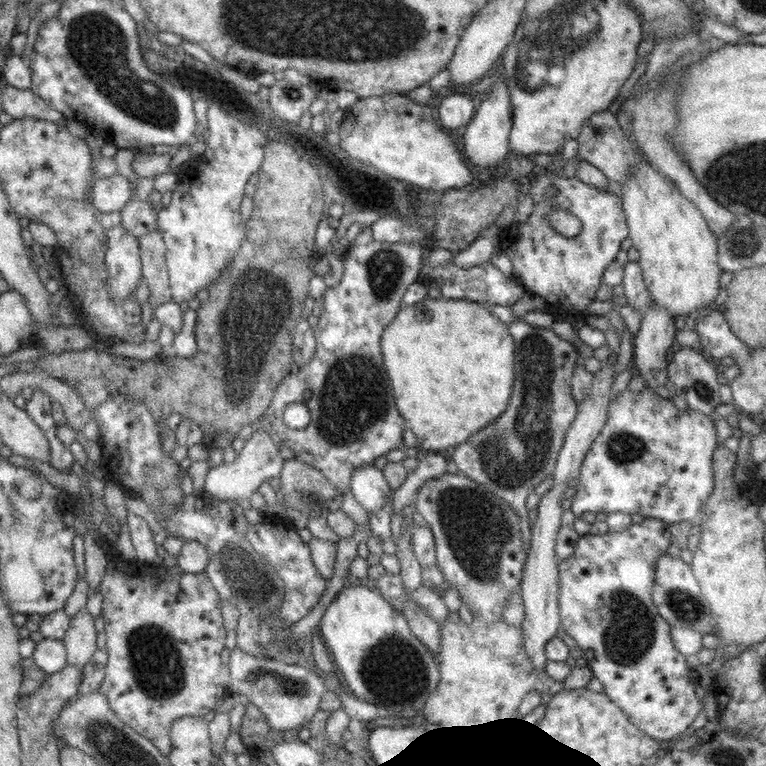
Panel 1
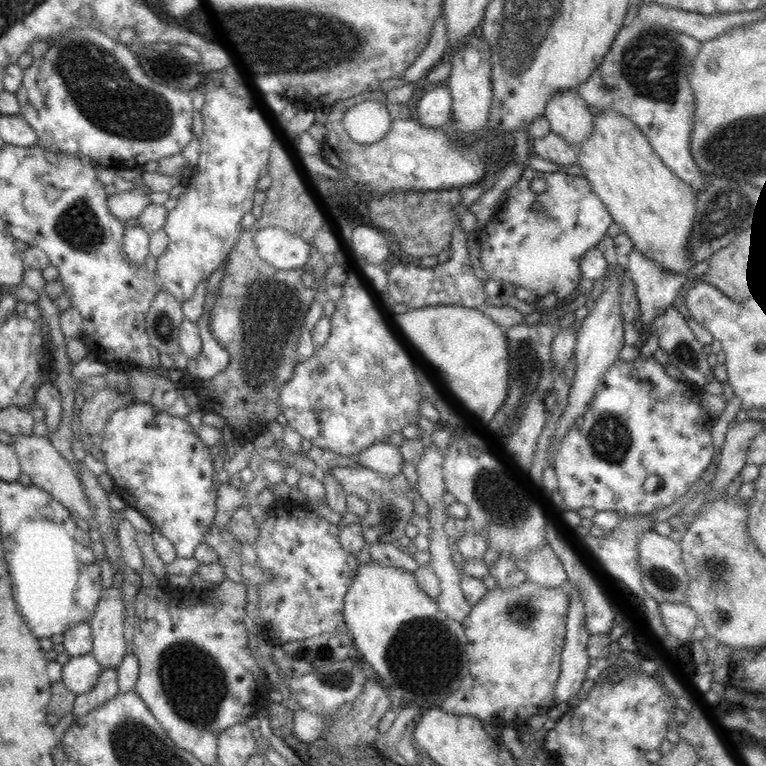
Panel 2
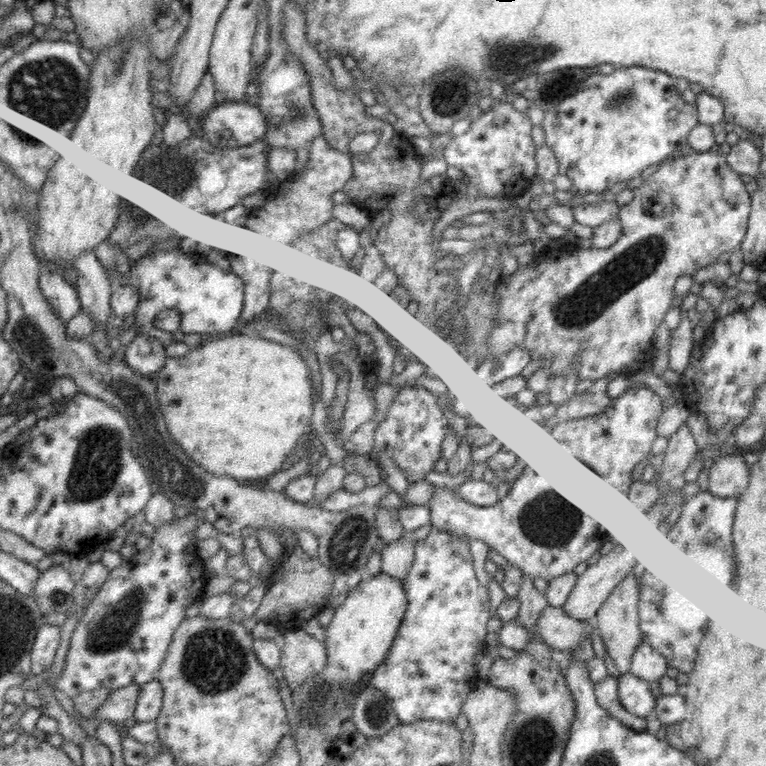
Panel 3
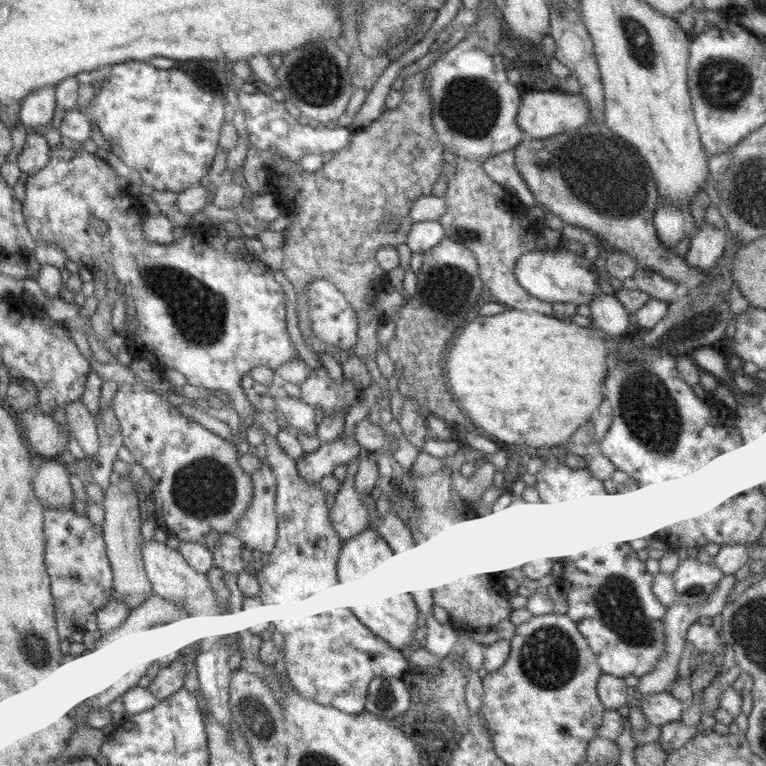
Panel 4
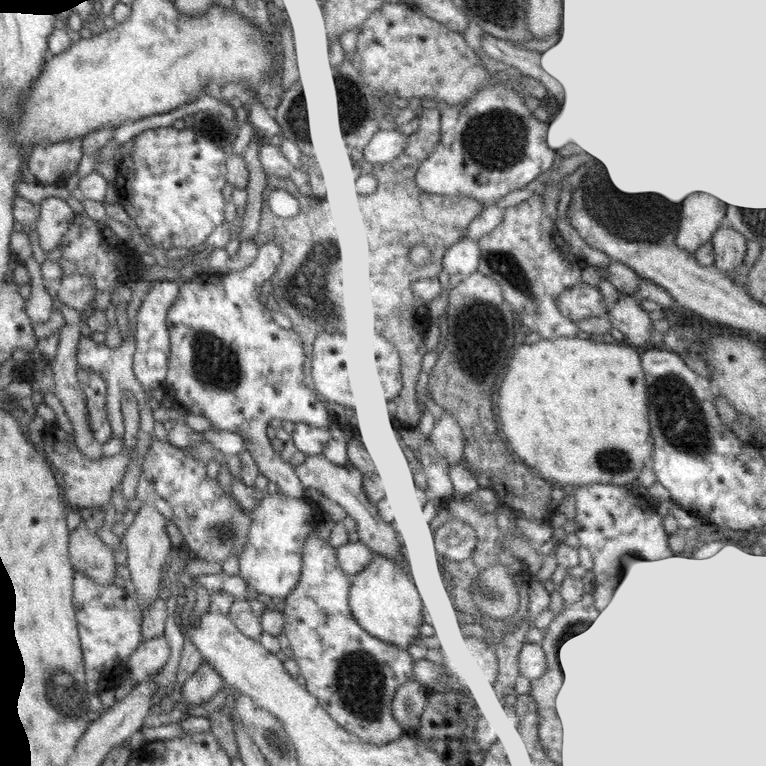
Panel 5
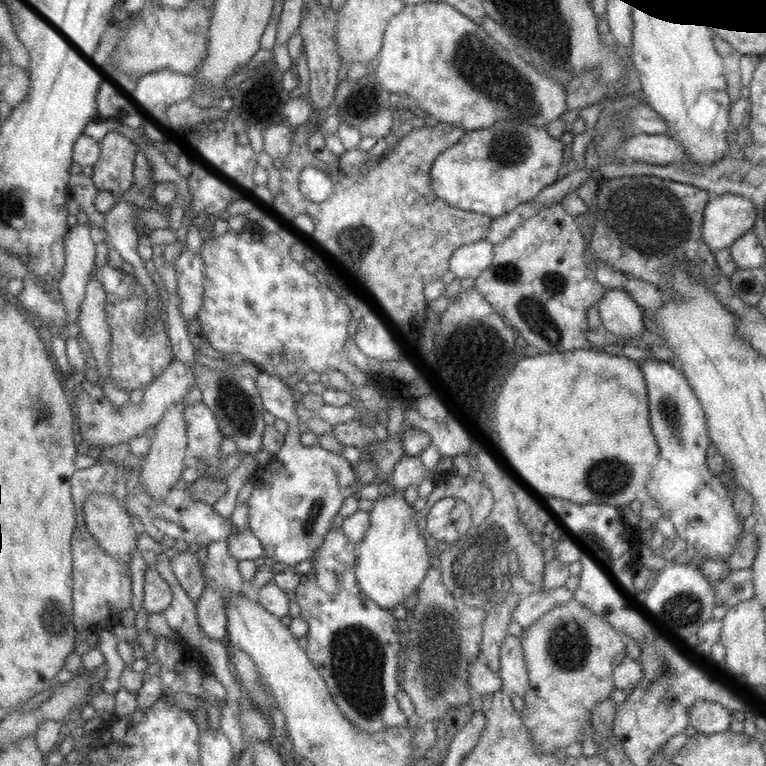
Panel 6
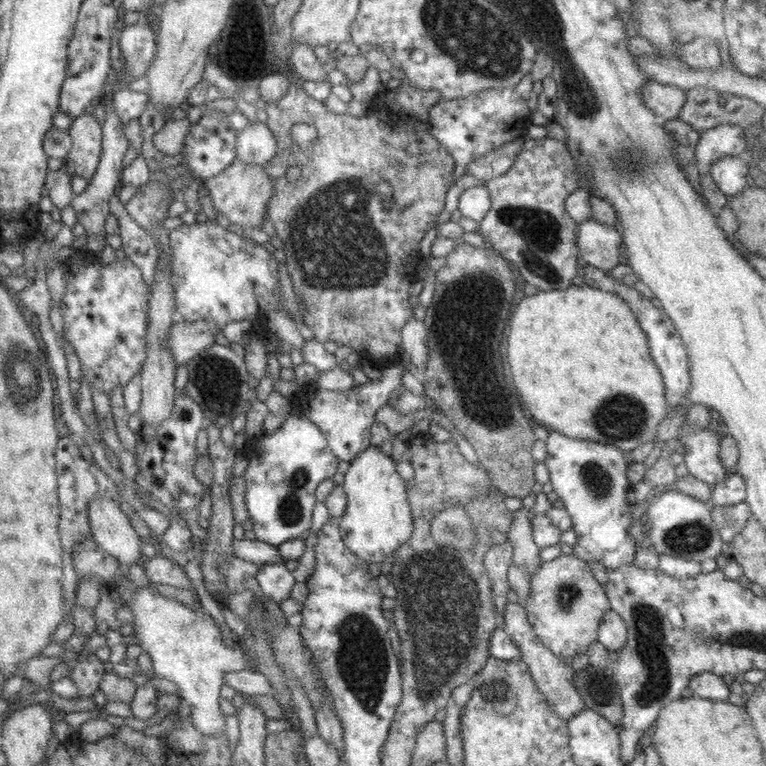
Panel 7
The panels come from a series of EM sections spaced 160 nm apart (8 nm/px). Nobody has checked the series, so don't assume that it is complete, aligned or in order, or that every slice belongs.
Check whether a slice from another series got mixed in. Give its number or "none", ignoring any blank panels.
none

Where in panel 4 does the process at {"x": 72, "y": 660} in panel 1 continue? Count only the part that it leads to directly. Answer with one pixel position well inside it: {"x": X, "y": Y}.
{"x": 123, "y": 542}

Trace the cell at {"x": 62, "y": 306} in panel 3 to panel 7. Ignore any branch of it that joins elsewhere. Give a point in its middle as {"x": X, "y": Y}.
{"x": 730, "y": 174}

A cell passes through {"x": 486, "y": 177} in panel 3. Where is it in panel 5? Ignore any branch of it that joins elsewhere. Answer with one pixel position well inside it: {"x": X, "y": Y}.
{"x": 271, "y": 159}

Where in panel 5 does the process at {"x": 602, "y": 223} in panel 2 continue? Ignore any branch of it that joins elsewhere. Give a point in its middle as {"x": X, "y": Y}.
{"x": 581, "y": 301}

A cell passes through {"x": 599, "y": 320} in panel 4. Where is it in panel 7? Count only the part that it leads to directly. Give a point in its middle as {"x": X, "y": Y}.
{"x": 597, "y": 244}

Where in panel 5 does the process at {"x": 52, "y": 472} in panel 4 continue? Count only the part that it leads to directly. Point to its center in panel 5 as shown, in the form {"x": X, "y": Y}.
{"x": 87, "y": 553}

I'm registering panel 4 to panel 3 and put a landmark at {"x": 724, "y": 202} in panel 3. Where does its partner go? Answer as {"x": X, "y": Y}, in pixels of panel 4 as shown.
{"x": 45, "y": 199}

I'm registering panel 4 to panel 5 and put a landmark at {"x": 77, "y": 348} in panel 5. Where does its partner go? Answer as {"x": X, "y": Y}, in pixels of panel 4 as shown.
{"x": 60, "y": 297}

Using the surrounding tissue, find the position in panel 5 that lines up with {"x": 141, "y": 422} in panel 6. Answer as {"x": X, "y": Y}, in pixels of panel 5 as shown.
{"x": 126, "y": 474}

